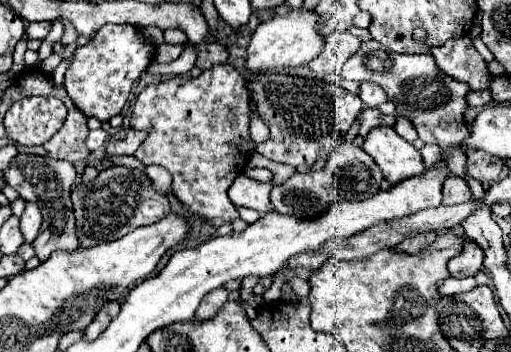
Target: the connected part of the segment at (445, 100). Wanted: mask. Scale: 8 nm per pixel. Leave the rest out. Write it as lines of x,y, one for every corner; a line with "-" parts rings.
367,40
361,42
359,50
345,62
341,76
343,80
355,82
377,82
387,92
387,98
397,106
397,114
407,116
413,122
419,138
425,140
425,144
437,142
441,148
457,146
469,134
463,114
467,110
465,96
471,88
465,82
455,82
455,78
447,78
447,74
441,74
441,70
435,66
435,58
431,58
429,54
395,54
383,44

